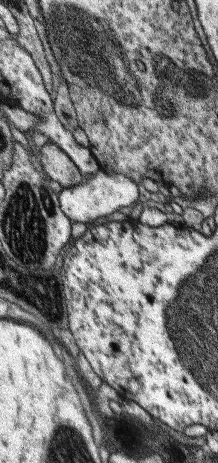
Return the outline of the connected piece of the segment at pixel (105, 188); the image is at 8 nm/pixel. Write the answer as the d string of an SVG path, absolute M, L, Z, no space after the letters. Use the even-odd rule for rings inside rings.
M99 170L96 174L90 174L85 184L80 183L60 190L64 214L72 223L83 222L88 226L102 216L110 216L116 210L138 202L138 185L126 173L108 173Z

